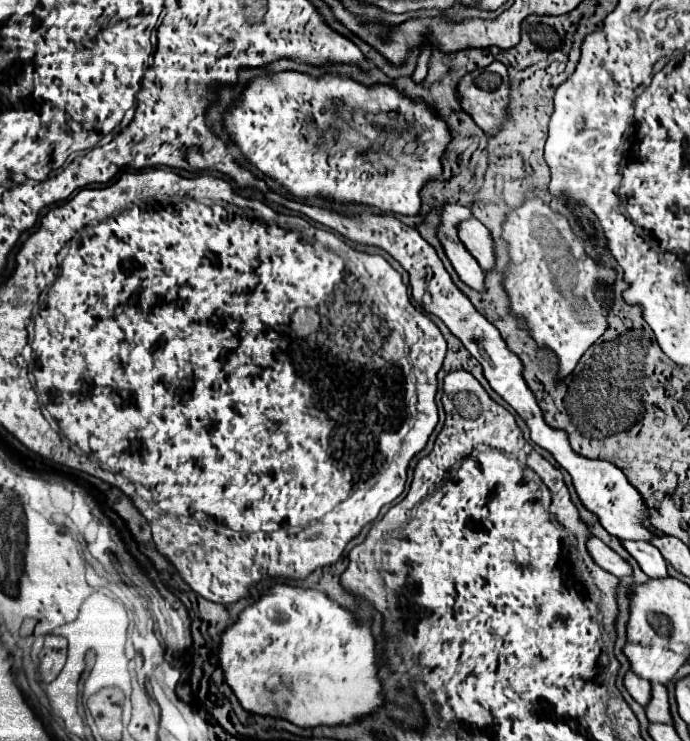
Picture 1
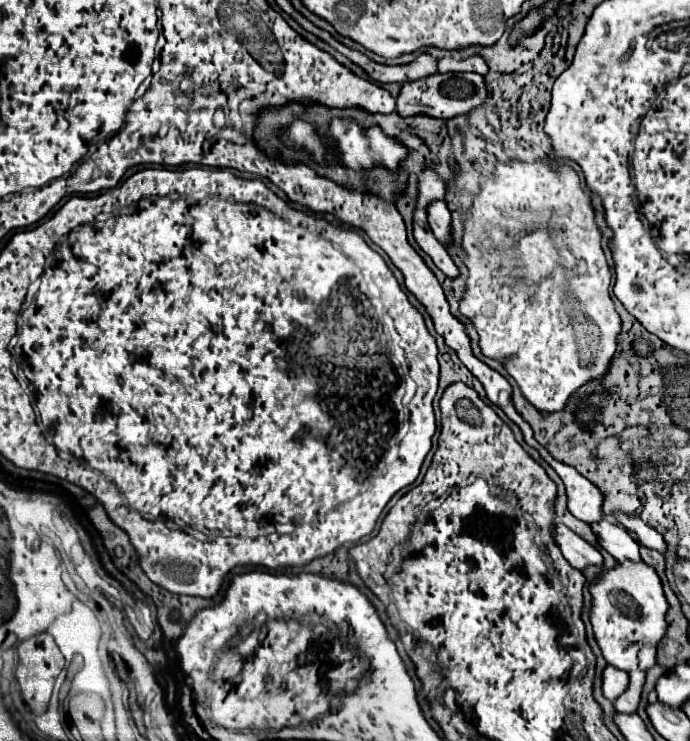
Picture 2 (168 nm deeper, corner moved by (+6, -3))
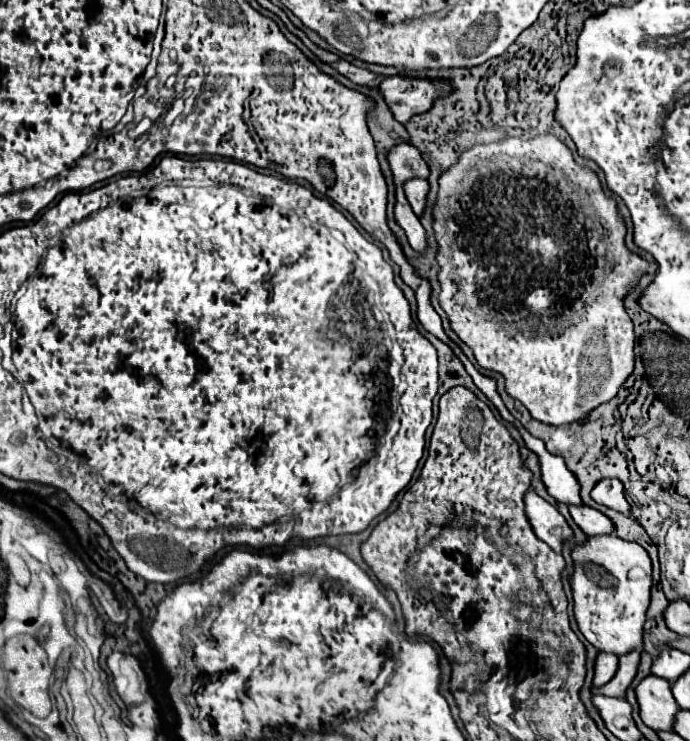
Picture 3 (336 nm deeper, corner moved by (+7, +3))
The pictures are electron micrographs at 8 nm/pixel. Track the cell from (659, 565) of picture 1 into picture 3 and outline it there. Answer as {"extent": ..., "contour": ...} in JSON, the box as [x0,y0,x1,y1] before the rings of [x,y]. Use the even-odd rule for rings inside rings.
{"extent":[570,506,616,536],"contour":[[[570,506],[570,514],[574,518],[574,522],[588,534],[588,536],[610,536],[616,534],[616,526],[614,522],[604,516],[600,510],[582,506],[582,508],[574,508]]]}

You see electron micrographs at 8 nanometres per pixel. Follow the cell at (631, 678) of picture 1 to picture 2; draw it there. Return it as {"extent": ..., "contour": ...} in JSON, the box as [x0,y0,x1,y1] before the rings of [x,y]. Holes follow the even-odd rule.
{"extent":[603,666,629,700],"contour":[[[605,666],[603,670],[603,696],[605,698],[615,700],[625,690],[627,684],[629,684],[627,672],[621,672],[613,666]]]}

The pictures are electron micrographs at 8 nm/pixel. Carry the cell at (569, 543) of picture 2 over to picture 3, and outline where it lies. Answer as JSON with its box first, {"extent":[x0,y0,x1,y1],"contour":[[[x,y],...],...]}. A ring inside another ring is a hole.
{"extent":[524,490,574,554],"contour":[[[534,490],[528,492],[528,496],[524,496],[524,502],[526,502],[528,520],[530,520],[536,536],[540,540],[544,540],[554,552],[562,554],[564,542],[574,538],[574,532],[568,526],[568,522],[564,520],[564,516],[552,504],[548,504],[544,498],[540,498]]]}

